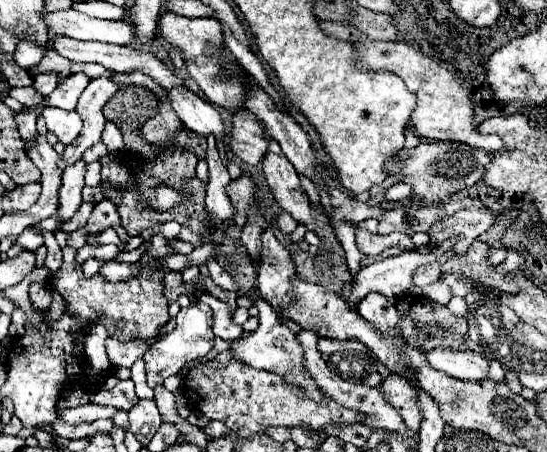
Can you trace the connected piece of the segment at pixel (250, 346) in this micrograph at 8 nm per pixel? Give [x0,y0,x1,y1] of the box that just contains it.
[229,300,307,374]

